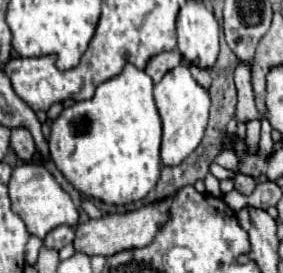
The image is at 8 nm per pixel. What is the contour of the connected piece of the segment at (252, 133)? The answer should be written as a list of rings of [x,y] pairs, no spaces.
[[[258,119],[248,123],[246,141],[248,141],[248,145],[252,145],[252,149],[256,149],[256,147],[258,147],[258,141],[260,141],[260,121],[258,121]]]

